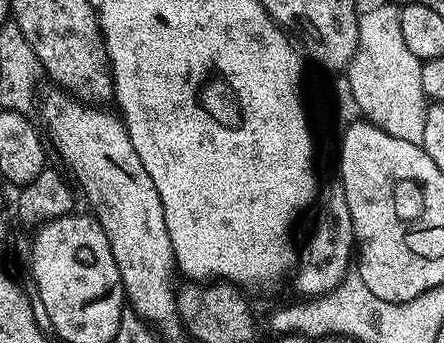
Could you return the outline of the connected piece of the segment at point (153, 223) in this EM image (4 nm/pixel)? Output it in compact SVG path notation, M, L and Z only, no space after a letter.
M51 91L51 92L49 92L49 93L48 93L48 95L47 95L47 96L45 96L45 97L44 97L44 99L43 99L43 123L44 123L44 124L43 124L43 123L42 123L42 126L43 126L43 127L44 127L44 128L45 128L45 135L46 135L46 138L47 138L47 139L48 139L48 140L49 140L49 143L50 143L50 146L51 146L51 147L52 147L52 148L53 148L53 151L54 151L54 147L53 147L53 146L55 146L55 151L56 151L56 153L57 153L57 154L59 154L59 155L60 155L60 157L61 157L61 158L63 158L63 159L64 159L64 161L65 161L65 162L67 162L67 163L68 163L68 165L69 165L69 166L71 166L71 171L72 171L72 172L71 172L71 171L70 171L70 174L71 174L71 175L72 175L72 176L73 176L73 179L74 179L74 175L73 175L73 174L75 174L75 179L76 179L76 180L75 180L75 179L74 179L74 182L75 182L75 183L76 183L76 184L77 184L77 187L78 187L78 183L77 183L77 182L79 182L79 187L80 187L80 188L79 188L79 187L78 187L78 190L79 190L79 191L80 191L80 192L81 192L81 195L82 195L82 191L81 191L81 190L83 190L83 195L84 195L84 197L85 197L85 198L87 198L87 203L88 203L88 205L89 205L89 206L91 206L91 207L92 207L92 208L91 208L91 207L88 207L88 208L90 208L90 210L91 210L91 211L92 211L92 212L93 212L93 214L94 214L94 217L95 217L95 220L96 220L96 221L97 221L97 222L99 222L99 224L100 224L100 225L101 225L101 229L105 229L105 237L109 237L109 245L110 245L110 246L111 246L111 248L112 248L112 249L113 249L113 261L117 261L117 269L118 269L118 270L119 270L119 280L120 280L120 281L122 281L122 283L123 283L123 294L124 294L124 296L125 296L125 297L126 297L126 300L127 300L127 301L128 301L128 302L129 302L129 303L130 303L130 306L131 306L131 307L132 307L132 308L133 308L133 309L134 309L134 310L135 310L135 311L136 311L136 312L138 312L138 314L139 314L139 315L141 315L141 316L143 316L143 318L144 318L144 319L146 319L146 320L148 320L148 321L156 321L156 320L155 320L155 319L167 319L167 318L169 318L169 317L170 317L170 315L171 315L171 318L172 318L172 316L174 316L174 315L175 315L175 314L176 314L176 309L175 309L175 296L176 296L176 294L177 294L177 287L176 287L176 284L174 284L174 285L173 285L173 284L171 284L171 282L173 282L173 281L174 281L174 279L175 279L175 273L176 273L176 274L177 274L177 271L176 271L176 267L177 267L177 264L176 264L176 261L175 261L175 254L174 254L174 253L173 253L173 245L172 245L172 243L171 243L171 242L170 242L170 241L169 241L169 229L165 229L165 213L164 213L164 212L163 212L163 206L162 206L162 205L161 205L161 197L157 197L157 185L153 185L153 177L149 177L149 172L147 172L147 171L146 171L146 170L145 170L145 165L141 165L141 157L137 157L137 149L133 149L133 141L129 141L129 133L128 133L128 132L127 132L127 126L125 126L125 124L124 124L124 123L123 123L123 120L122 120L122 118L120 118L120 116L119 116L119 115L118 115L118 114L116 114L116 112L115 112L115 111L114 111L114 110L111 110L111 111L112 111L112 112L111 112L111 111L106 111L106 109L105 109L105 108L103 108L103 107L106 107L106 106L103 106L103 105L95 105L95 106L99 106L99 107L90 107L90 105L89 105L89 104L87 104L87 103L82 103L82 101L81 101L81 100L79 100L79 99L74 99L74 97L75 97L75 98L79 98L79 97L76 97L76 96L75 96L75 95L74 95L74 94L71 94L71 95L66 95L66 93L65 93L65 92L63 92L63 91Z

